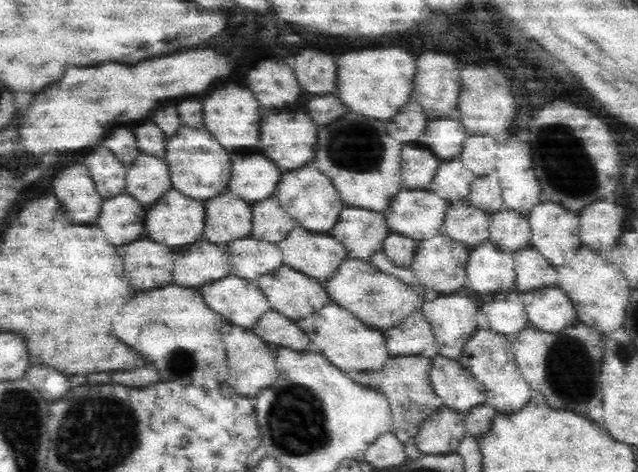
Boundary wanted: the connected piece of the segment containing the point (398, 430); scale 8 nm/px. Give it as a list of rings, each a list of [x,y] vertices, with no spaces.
[[[392,355],[386,361],[386,365],[378,371],[348,371],[346,375],[360,385],[368,385],[371,390],[376,390],[386,398],[391,417],[390,434],[406,443],[418,433],[429,415],[436,414],[443,406],[442,399],[436,396],[429,382],[433,367],[433,356]]]

